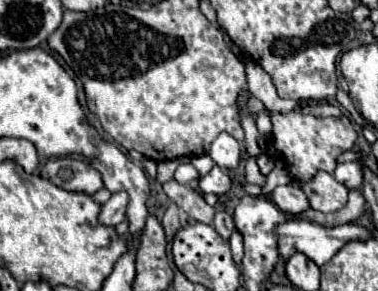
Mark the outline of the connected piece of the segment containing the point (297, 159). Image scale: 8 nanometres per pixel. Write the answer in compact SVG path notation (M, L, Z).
M302 107L288 113L270 113L272 141L266 141L266 153L270 157L278 157L294 179L308 183L318 171L334 173L338 157L354 147L358 135L348 117L314 117L300 109Z

